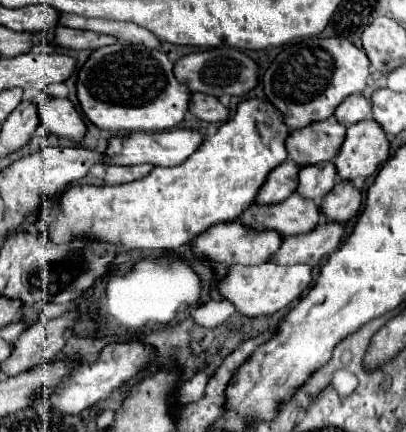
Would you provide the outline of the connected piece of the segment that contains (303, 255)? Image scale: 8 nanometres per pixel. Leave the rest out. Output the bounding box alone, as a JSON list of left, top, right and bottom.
[273,221,343,267]

